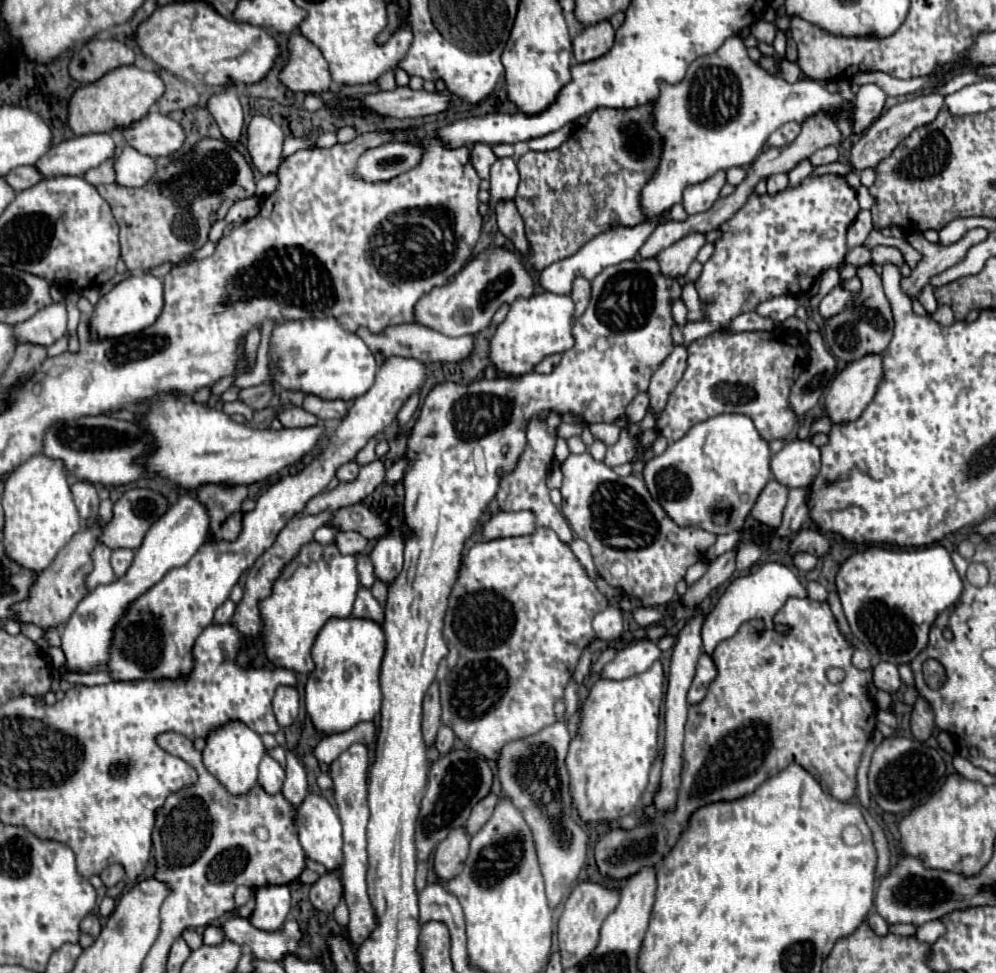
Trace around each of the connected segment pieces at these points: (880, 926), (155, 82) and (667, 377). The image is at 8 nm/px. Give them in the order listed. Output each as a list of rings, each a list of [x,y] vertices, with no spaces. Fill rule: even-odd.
[[[877,913],[873,914],[867,920],[869,925],[873,925],[872,928],[879,936],[885,936],[889,932],[889,926],[886,921]]]
[[[134,64],[130,66],[118,66],[94,84],[80,86],[72,100],[70,100],[70,116],[68,124],[74,130],[74,134],[86,134],[86,132],[114,132],[118,124],[132,124],[134,120],[140,120],[146,116],[150,106],[164,94],[166,86],[158,72],[140,70]]]
[[[674,346],[672,354],[660,364],[660,368],[652,374],[648,396],[650,396],[650,410],[654,418],[658,418],[668,402],[670,392],[680,382],[686,370],[686,346]]]

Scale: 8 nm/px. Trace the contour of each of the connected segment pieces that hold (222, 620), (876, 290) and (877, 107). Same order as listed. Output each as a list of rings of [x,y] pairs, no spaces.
[[[226,600],[226,602],[216,610],[214,620],[216,620],[218,624],[226,624],[226,622],[230,622],[232,616],[234,616],[234,608],[236,608],[236,604],[234,604],[232,600]]]
[[[870,264],[858,266],[858,274],[856,274],[862,282],[862,292],[858,302],[840,312],[834,318],[828,318],[824,322],[824,340],[830,348],[830,352],[844,362],[852,362],[858,360],[866,354],[880,354],[888,348],[890,340],[892,340],[892,332],[894,332],[894,320],[892,320],[892,308],[890,302],[882,290],[882,280],[876,274],[876,270]]]
[[[876,84],[860,86],[856,94],[856,112],[852,122],[852,134],[862,134],[876,118],[880,118],[884,110],[886,94]]]

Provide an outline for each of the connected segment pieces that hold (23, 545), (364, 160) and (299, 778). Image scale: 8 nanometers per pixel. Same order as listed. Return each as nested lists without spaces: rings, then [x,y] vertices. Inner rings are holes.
[[[44,454],[32,456],[8,476],[2,506],[6,514],[2,540],[6,554],[24,568],[34,568],[36,572],[46,570],[58,550],[80,530],[80,516],[72,500],[66,466],[62,460]]]
[[[386,142],[366,150],[356,162],[356,176],[364,182],[388,182],[422,162],[424,148],[412,142]]]
[[[286,754],[286,782],[282,786],[282,792],[286,800],[290,800],[294,806],[302,804],[302,800],[308,794],[308,784],[306,784],[306,770],[302,764],[296,760],[296,756]]]

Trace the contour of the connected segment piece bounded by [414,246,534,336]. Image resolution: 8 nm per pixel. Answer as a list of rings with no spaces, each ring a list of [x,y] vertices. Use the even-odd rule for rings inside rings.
[[[488,248],[478,258],[468,262],[462,272],[454,276],[446,286],[438,286],[424,294],[414,306],[414,322],[434,328],[438,332],[446,332],[448,336],[476,334],[488,328],[494,312],[504,304],[512,304],[516,298],[532,296],[534,282],[524,268],[520,256],[504,248]]]

